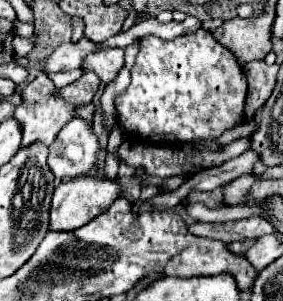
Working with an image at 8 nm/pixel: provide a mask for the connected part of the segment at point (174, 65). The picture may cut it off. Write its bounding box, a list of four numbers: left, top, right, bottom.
[116,28,248,152]

